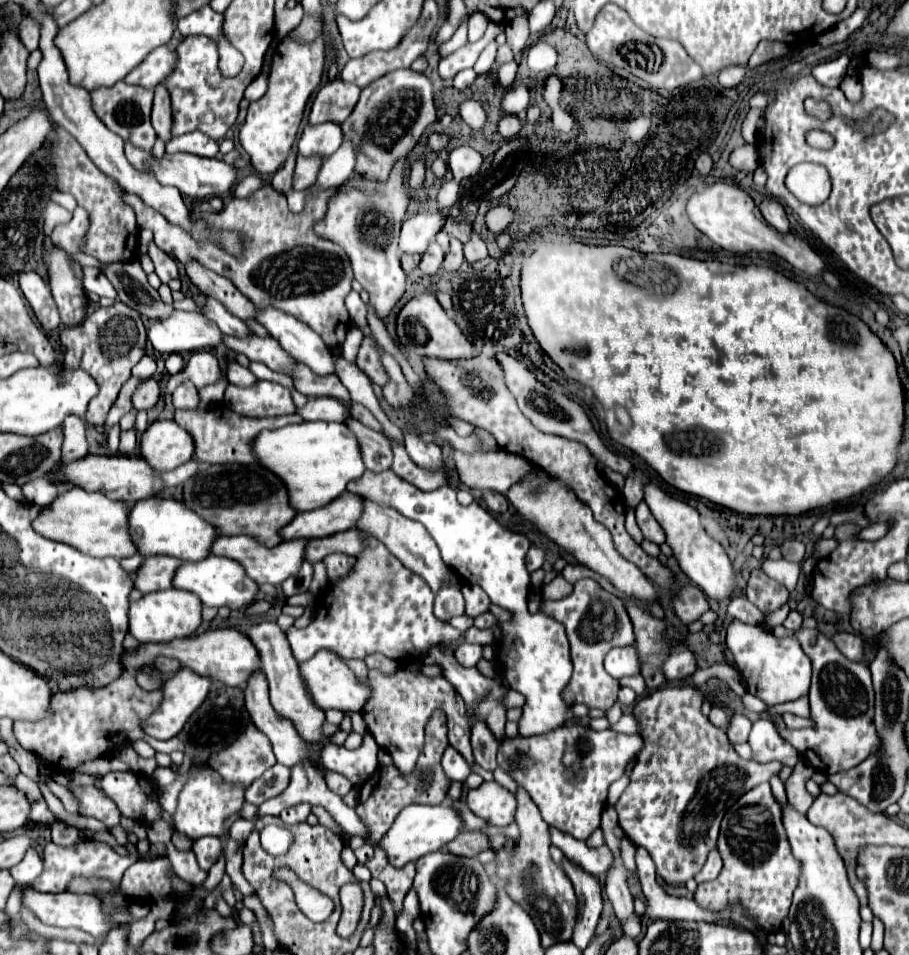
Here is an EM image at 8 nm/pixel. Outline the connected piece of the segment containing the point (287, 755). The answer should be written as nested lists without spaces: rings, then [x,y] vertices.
[[[256,670],[256,672],[248,678],[246,690],[244,690],[244,700],[246,700],[246,708],[248,708],[250,718],[252,718],[252,722],[256,724],[256,728],[270,738],[272,748],[274,748],[274,756],[276,756],[276,760],[278,760],[280,764],[292,768],[298,760],[304,760],[304,758],[312,758],[312,756],[314,756],[314,758],[318,760],[318,750],[312,750],[306,742],[302,742],[300,736],[296,734],[292,722],[288,722],[286,718],[278,716],[276,710],[272,710],[272,704],[270,704],[270,700],[268,700],[268,682],[266,682],[266,678],[264,678],[264,672]]]

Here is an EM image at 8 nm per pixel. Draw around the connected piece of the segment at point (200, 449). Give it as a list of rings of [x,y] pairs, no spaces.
[[[220,402],[208,408],[198,408],[198,410],[176,410],[174,412],[174,422],[188,430],[194,438],[194,458],[202,464],[252,464],[256,462],[252,454],[252,440],[264,430],[264,428],[282,428],[286,424],[296,424],[302,422],[298,414],[288,414],[288,416],[272,416],[272,418],[248,418],[242,414],[236,414],[230,410],[228,404]]]

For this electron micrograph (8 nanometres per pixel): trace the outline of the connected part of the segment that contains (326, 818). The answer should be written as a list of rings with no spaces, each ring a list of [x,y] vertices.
[[[314,806],[314,808],[312,808],[312,812],[318,816],[318,820],[320,820],[320,824],[322,824],[324,828],[328,828],[330,832],[334,832],[336,836],[340,836],[340,840],[342,840],[344,844],[348,844],[348,838],[344,836],[342,828],[340,828],[340,826],[338,826],[338,824],[336,824],[332,818],[330,818],[330,814],[328,814],[324,808],[320,808],[320,806]]]

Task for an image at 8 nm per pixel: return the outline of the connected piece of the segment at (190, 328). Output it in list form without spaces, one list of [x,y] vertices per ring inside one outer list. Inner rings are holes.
[[[174,310],[170,318],[152,322],[148,328],[148,340],[160,354],[184,354],[198,348],[216,348],[222,344],[222,338],[224,334],[220,328],[198,312]]]

